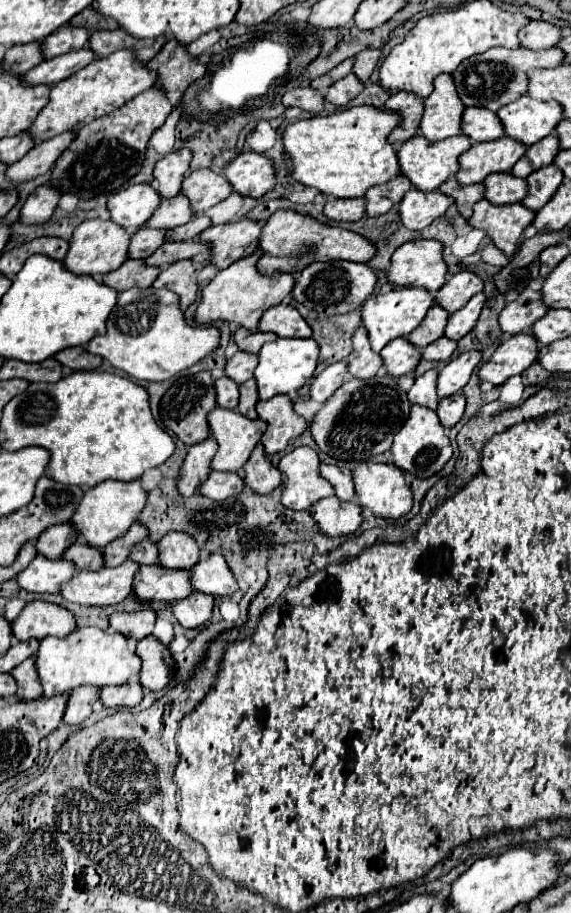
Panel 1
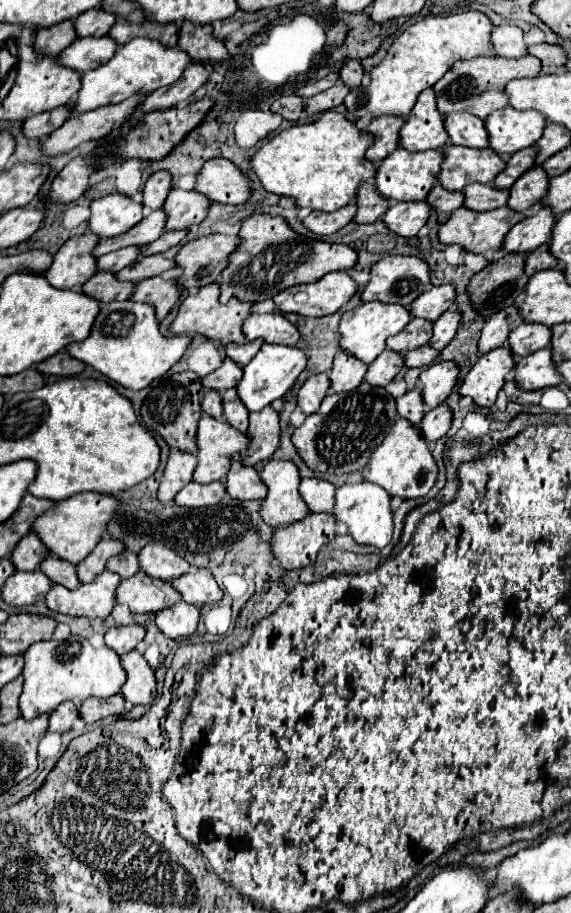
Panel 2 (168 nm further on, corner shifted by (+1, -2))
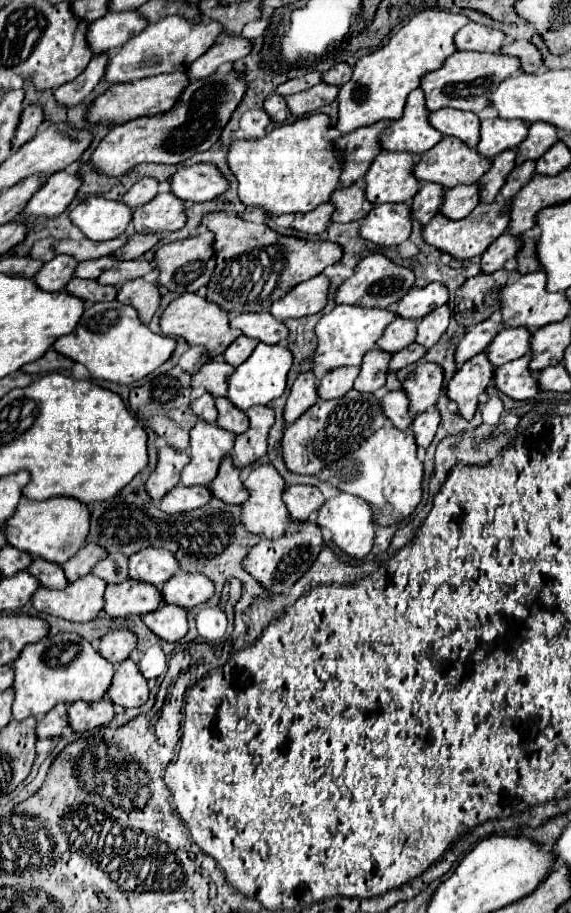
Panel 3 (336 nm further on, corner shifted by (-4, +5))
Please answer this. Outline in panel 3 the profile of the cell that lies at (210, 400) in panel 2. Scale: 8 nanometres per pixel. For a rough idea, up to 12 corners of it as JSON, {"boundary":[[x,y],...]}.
{"boundary":[[209,394],[191,402],[191,410],[201,420],[215,424],[215,400]]}

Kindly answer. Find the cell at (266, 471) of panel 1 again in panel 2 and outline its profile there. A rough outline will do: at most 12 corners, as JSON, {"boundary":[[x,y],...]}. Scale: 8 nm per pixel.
{"boundary":[[232,455],[228,495],[240,501],[264,499],[268,487],[242,455]]}

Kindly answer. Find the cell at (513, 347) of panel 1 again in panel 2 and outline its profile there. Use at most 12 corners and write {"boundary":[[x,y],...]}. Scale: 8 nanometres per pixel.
{"boundary":[[508,347],[484,353],[460,385],[476,405],[492,407],[512,375]]}

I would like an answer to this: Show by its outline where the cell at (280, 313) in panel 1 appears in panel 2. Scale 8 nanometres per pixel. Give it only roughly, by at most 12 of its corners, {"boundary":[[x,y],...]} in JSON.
{"boundary":[[282,313],[244,321],[248,341],[296,345],[300,333]]}

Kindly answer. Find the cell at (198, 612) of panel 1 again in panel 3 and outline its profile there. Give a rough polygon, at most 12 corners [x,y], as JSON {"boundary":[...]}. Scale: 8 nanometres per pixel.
{"boundary":[[161,604],[143,622],[161,640],[187,634],[187,610]]}

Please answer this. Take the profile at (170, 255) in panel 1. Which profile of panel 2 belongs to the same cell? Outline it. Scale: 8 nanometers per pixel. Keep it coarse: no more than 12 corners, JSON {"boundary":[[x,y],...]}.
{"boundary":[[162,253],[140,257],[118,271],[118,279],[136,283],[172,267]]}

